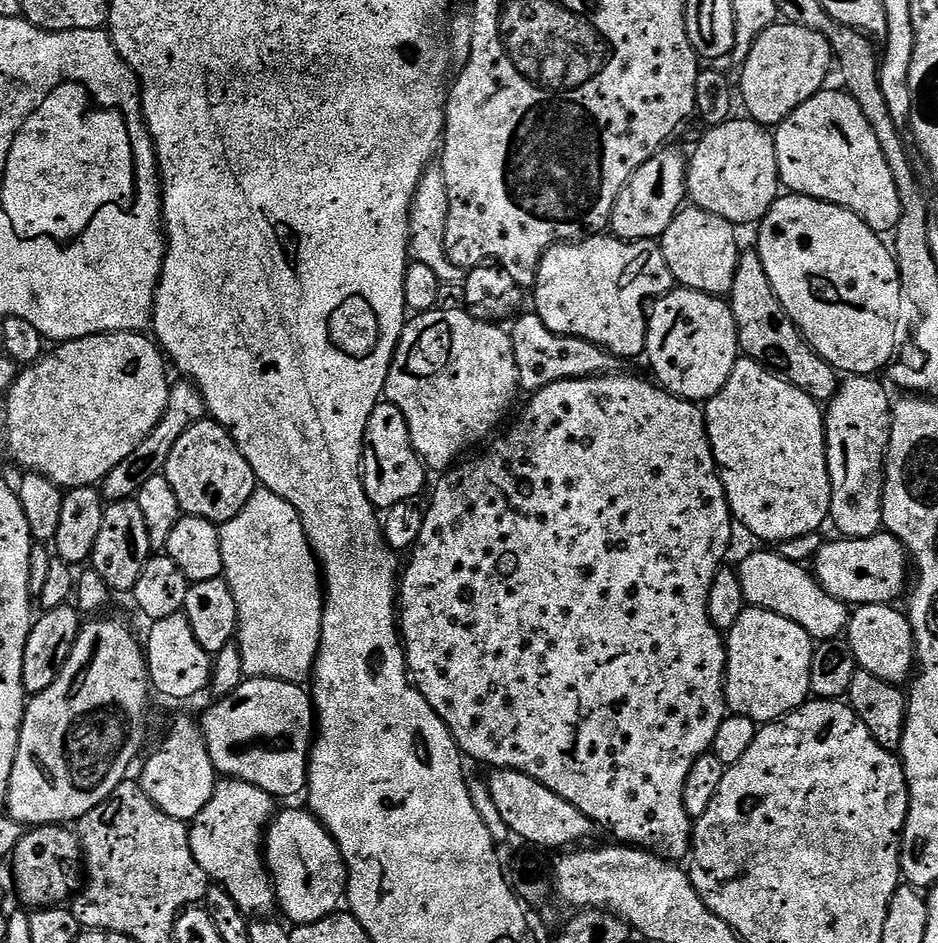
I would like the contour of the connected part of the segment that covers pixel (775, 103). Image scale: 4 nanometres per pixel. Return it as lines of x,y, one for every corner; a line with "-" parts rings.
775,22
770,25
753,44
753,49
739,69
740,88
738,84
738,96
744,99
744,108
749,117
757,124
765,126
775,126
786,119
791,112
802,102
806,102
815,92
821,91
825,87
824,79
828,76
828,71
834,68
834,57
832,47
826,37
821,32
815,32
813,28
806,26
794,26
787,22

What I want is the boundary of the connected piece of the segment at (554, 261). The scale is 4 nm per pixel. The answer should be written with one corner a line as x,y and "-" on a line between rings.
597,234
579,242
555,244
544,255
534,285
534,293
536,292
534,312
554,334
577,336
586,342
597,344
617,358
643,357
648,343
646,305
665,296
673,287
670,266
666,266
666,258
659,243
651,240
617,240
611,234

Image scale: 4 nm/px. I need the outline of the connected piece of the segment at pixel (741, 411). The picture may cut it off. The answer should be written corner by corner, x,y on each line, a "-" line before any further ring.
740,358
726,386
707,401
703,414
718,475
728,496
728,506
739,523
741,520
758,539
773,540
776,546
823,529
824,520
826,524
832,510
832,482
826,458
826,412
818,401
757,360

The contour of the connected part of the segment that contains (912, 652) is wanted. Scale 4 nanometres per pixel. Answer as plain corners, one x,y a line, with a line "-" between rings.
861,604
851,613
846,629
846,639
850,650
854,650
857,665
863,671
874,674
886,682
897,686
903,685
913,675
916,658
916,639
912,636
912,623
903,611
891,604

